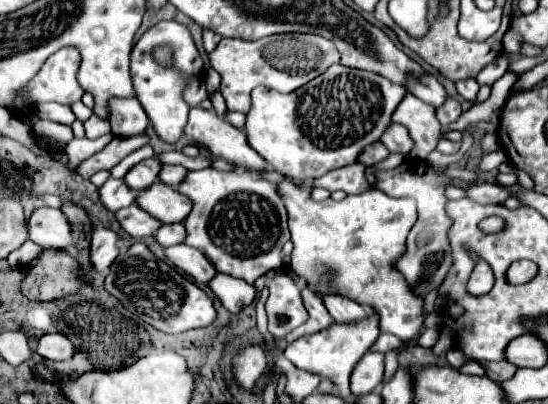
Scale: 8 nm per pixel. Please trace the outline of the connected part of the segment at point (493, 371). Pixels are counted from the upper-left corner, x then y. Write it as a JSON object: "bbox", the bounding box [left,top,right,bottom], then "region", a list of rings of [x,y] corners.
{"bbox":[483,360,517,382],"region":[[[503,360],[503,362],[485,362],[483,368],[485,368],[487,376],[489,376],[491,380],[495,380],[495,382],[505,382],[505,380],[513,378],[513,374],[515,374],[515,370],[517,370],[517,366],[509,364],[509,362],[505,362],[505,360]]]}

